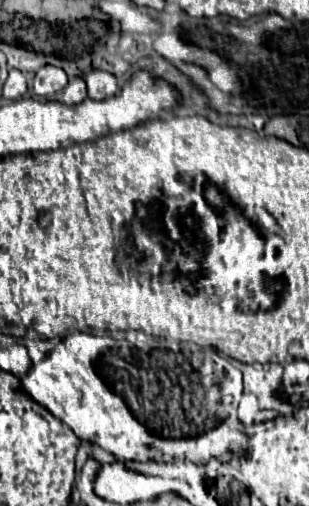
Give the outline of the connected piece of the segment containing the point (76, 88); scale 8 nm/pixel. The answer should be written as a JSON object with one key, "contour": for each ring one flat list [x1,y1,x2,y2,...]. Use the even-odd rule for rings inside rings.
{"contour":[[72,78,68,86,62,90,62,102,66,104,76,104,86,98,86,84,82,78]]}

